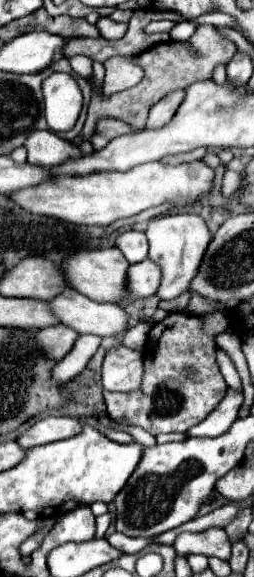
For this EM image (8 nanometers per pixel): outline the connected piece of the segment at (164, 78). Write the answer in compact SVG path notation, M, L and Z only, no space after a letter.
M200 25L196 29L196 33L188 39L190 47L194 53L188 51L188 47L184 43L158 43L154 47L150 47L148 51L140 53L136 57L136 63L144 69L144 79L122 93L114 93L110 97L104 95L95 89L94 77L89 79L92 86L92 97L87 108L87 117L82 129L82 135L86 139L90 139L94 135L94 129L98 125L100 119L122 119L122 121L132 121L132 127L136 129L144 129L146 127L146 119L148 119L148 109L158 103L166 93L174 91L174 89L186 89L190 87L194 81L204 81L204 79L212 79L212 73L218 65L226 65L228 59L232 59L232 55L236 53L236 45L232 41L226 41L226 37L222 37L218 33L218 29L214 25Z

